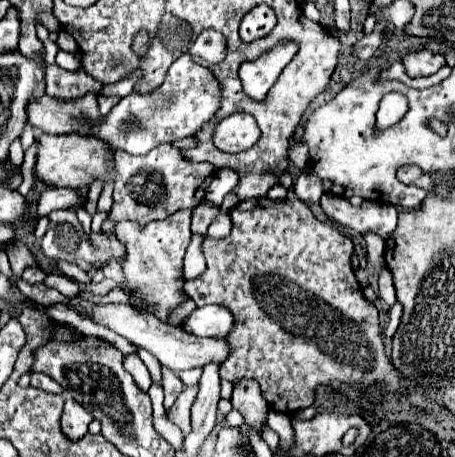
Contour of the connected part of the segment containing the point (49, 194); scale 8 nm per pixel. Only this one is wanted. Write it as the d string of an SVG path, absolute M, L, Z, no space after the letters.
M48 187L42 197L38 199L38 215L46 217L56 209L72 209L78 207L82 201L82 197L78 195L76 189L56 189L56 187Z

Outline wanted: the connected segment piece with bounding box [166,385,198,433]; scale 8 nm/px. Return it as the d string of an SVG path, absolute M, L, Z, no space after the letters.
M198 385L186 387L186 389L178 395L178 399L176 399L176 403L172 405L172 409L166 413L166 417L168 417L172 423L176 423L184 433L190 431L190 407L192 407L196 395L198 395Z

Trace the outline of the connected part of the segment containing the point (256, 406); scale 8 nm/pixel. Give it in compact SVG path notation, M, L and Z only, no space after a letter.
M242 379L242 383L236 383L232 393L232 405L236 411L242 413L246 425L254 427L262 435L262 427L266 425L266 415L270 407L262 399L260 387L254 379Z

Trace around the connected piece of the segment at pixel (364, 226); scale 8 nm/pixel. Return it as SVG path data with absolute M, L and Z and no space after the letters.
M324 195L324 213L338 225L354 229L356 233L374 231L388 239L396 229L398 211L382 201L364 201L360 207L350 205L348 199L338 195Z

